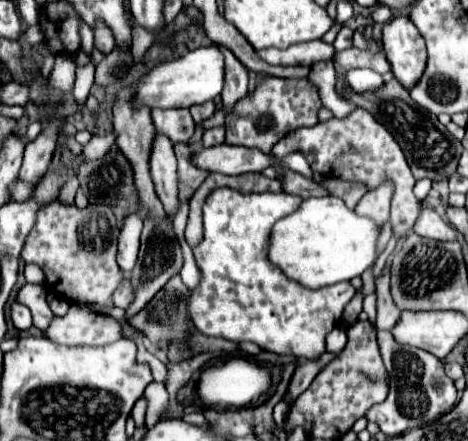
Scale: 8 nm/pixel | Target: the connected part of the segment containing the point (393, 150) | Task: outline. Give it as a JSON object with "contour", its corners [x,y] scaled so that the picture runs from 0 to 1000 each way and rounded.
{"contour":[[[763,245],[759,254],[750,254],[733,272],[707,268],[699,277],[682,277],[682,281],[660,286],[660,290],[626,295],[609,313],[600,313],[583,331],[579,345],[592,358],[609,354],[613,345],[618,349],[643,345],[643,349],[652,349],[652,358],[660,358],[665,381],[686,390],[690,399],[724,399],[737,408],[776,413],[788,426],[806,426],[806,417],[814,417],[818,404],[831,399],[844,413],[844,440],[835,454],[835,508],[840,508],[840,526],[853,540],[870,535],[870,526],[882,517],[882,508],[895,490],[900,458],[882,440],[887,399],[865,363],[865,349],[857,345],[848,317],[831,304],[831,295],[823,286],[814,286],[776,245]]]}

